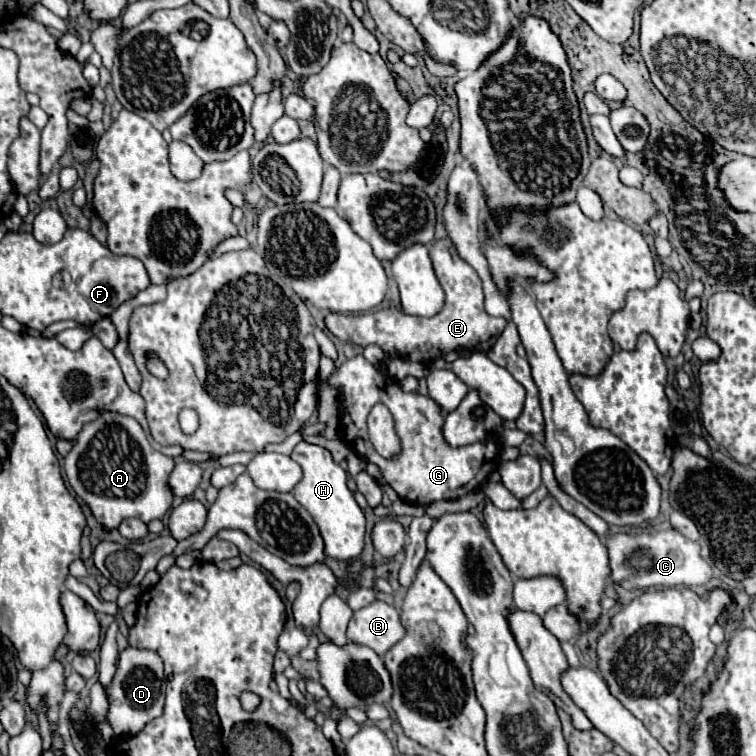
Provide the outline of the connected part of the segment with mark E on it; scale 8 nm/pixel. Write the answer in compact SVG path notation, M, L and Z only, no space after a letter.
M449 239L435 241L429 249L429 257L433 259L435 275L445 291L445 305L437 315L413 317L407 315L403 309L395 309L395 307L379 309L373 313L351 313L351 315L329 313L325 317L327 329L345 343L377 345L385 351L387 357L397 355L423 365L429 365L433 357L439 359L453 349L477 349L487 353L503 333L507 321L503 317L487 315L483 307L483 299L485 299L483 285L477 271L471 265L463 263L463 259L459 259Z

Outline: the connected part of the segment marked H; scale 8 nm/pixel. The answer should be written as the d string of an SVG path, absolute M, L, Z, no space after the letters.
M307 441L295 445L291 459L297 461L303 469L303 479L293 489L293 495L317 523L321 537L325 541L325 555L339 561L357 559L363 551L363 541L365 541L365 517L353 493L347 487L345 469L341 469L341 465L333 461L331 453L325 447Z

